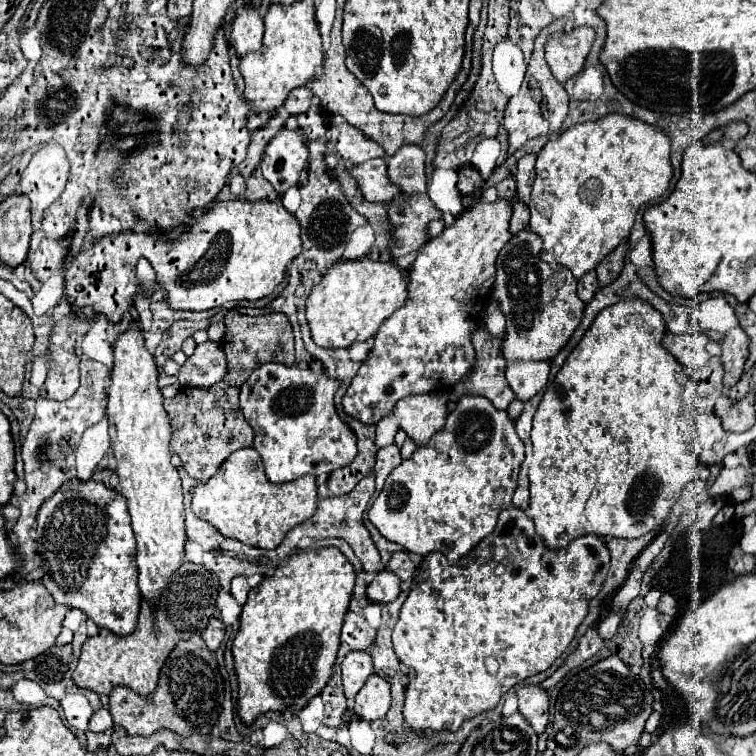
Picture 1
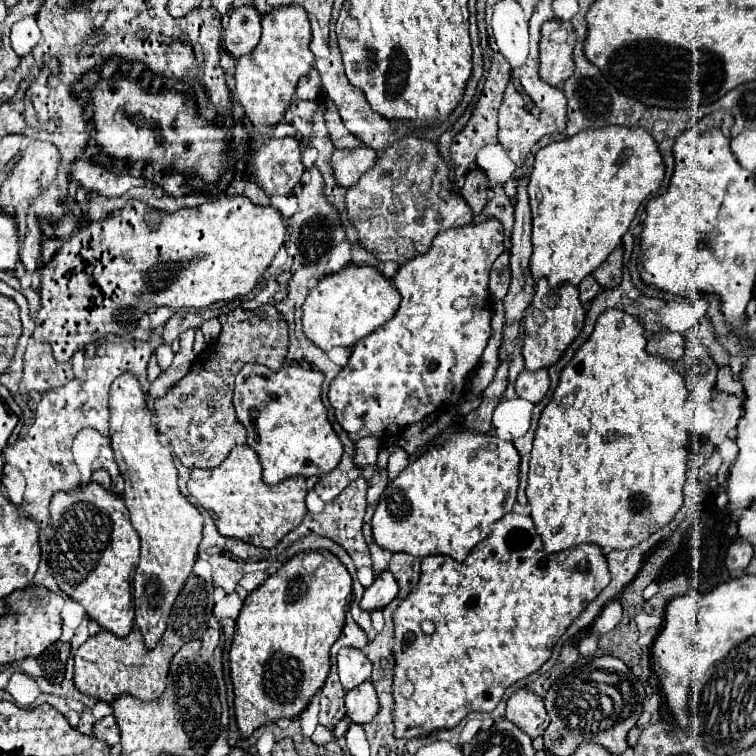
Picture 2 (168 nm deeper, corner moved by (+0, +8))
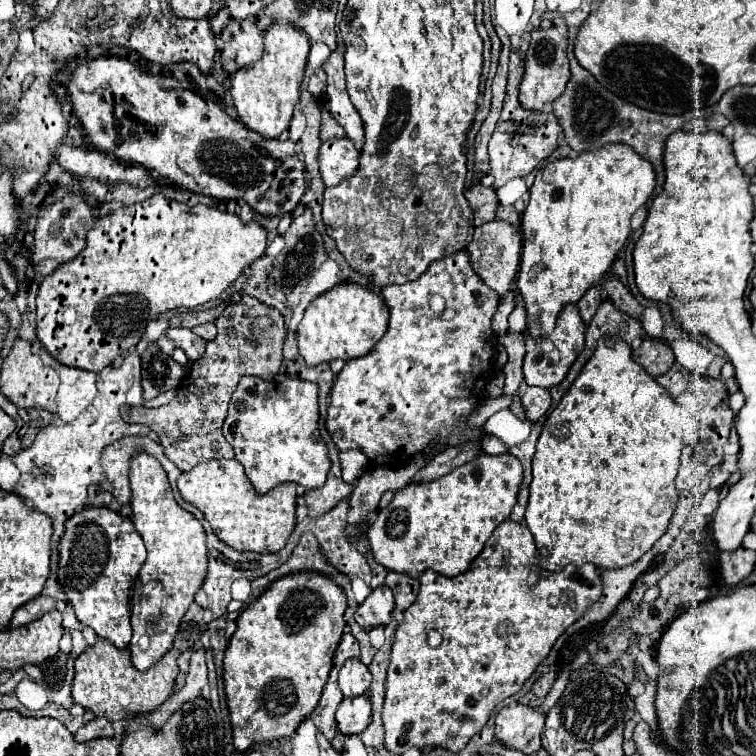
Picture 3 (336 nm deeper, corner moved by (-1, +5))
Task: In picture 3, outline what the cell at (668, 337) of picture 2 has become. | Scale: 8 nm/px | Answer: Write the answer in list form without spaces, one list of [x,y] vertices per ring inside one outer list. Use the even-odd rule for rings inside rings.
[[[645,338],[641,342],[641,346],[637,350],[633,350],[633,360],[637,364],[641,364],[645,368],[645,372],[655,378],[655,376],[665,374],[673,366],[675,356],[673,356],[673,350],[669,344],[663,344],[653,338]]]

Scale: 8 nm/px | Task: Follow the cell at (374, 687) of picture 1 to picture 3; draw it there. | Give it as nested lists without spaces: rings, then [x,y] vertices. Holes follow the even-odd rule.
[[[367,696],[343,698],[335,712],[337,730],[345,736],[361,734],[369,726],[369,720],[371,720],[371,704]]]

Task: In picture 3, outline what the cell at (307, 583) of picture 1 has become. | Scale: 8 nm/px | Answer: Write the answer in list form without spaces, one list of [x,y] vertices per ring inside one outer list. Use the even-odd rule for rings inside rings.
[[[305,572],[275,580],[255,602],[251,602],[237,618],[237,630],[229,640],[223,660],[225,698],[229,706],[233,744],[237,752],[247,752],[259,742],[279,742],[291,736],[299,724],[313,712],[321,698],[321,688],[333,666],[333,656],[345,628],[345,594],[323,576],[309,576]]]

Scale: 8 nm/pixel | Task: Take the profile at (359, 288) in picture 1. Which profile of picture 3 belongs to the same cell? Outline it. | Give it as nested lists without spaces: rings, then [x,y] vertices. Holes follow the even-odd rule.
[[[339,284],[317,296],[305,310],[297,326],[297,348],[307,366],[317,366],[331,360],[351,360],[365,356],[381,340],[387,330],[389,310],[381,296],[359,284]]]

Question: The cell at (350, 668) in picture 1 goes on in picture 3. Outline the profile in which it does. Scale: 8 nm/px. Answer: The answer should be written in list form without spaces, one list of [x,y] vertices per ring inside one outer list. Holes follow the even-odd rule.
[[[357,658],[347,660],[347,664],[339,672],[339,688],[341,688],[343,696],[345,698],[361,696],[361,694],[369,692],[369,686],[371,686],[369,668],[365,664],[361,664],[361,660],[357,660]]]

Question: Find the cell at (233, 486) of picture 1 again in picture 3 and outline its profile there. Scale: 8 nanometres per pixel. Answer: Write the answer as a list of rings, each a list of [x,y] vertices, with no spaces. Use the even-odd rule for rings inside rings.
[[[201,460],[193,470],[177,478],[177,488],[185,502],[203,512],[217,538],[235,550],[259,554],[279,552],[295,528],[297,486],[285,482],[265,496],[255,494],[237,460]]]

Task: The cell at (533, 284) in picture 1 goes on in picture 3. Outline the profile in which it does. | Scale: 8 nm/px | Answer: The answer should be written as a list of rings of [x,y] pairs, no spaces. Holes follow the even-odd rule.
[[[567,306],[561,316],[557,318],[557,328],[551,336],[547,336],[545,340],[539,340],[527,354],[523,360],[523,374],[525,374],[525,382],[529,386],[539,386],[539,388],[553,388],[557,386],[569,372],[571,364],[575,362],[575,358],[579,356],[579,352],[585,346],[585,324],[579,318],[579,312],[575,306]],[[549,342],[553,344],[553,350],[549,350]]]

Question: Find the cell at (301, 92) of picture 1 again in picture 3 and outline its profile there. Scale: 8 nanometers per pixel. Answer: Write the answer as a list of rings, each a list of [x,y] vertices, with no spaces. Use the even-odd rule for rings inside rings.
[[[323,68],[315,70],[311,76],[309,76],[309,82],[307,82],[307,90],[313,94],[313,96],[319,96],[325,92],[325,84],[327,84],[327,74],[323,72]]]

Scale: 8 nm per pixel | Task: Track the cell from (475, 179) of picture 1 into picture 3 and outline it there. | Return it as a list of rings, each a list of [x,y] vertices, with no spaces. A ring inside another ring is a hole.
[[[477,184],[465,192],[465,198],[469,200],[469,204],[473,208],[473,214],[475,214],[473,224],[475,226],[481,226],[495,218],[495,210],[497,210],[499,202],[497,202],[493,188],[485,188],[485,186]]]

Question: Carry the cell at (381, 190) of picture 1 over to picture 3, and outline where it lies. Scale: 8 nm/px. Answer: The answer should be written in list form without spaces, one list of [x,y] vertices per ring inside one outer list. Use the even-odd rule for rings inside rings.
[[[333,138],[319,148],[319,166],[325,186],[339,184],[345,176],[351,176],[359,164],[359,150],[349,138]]]

